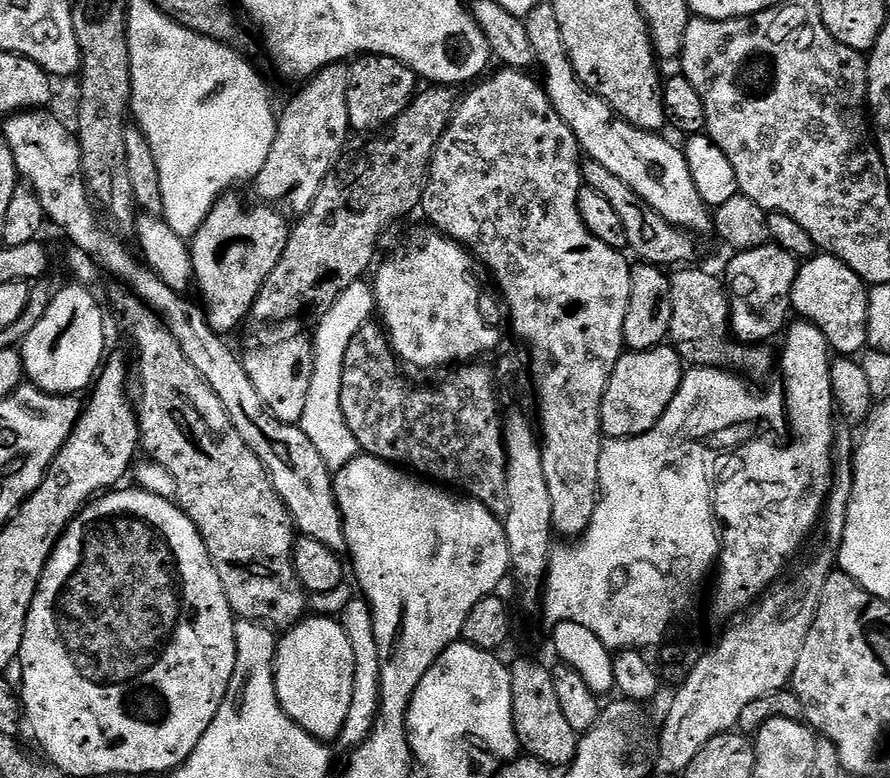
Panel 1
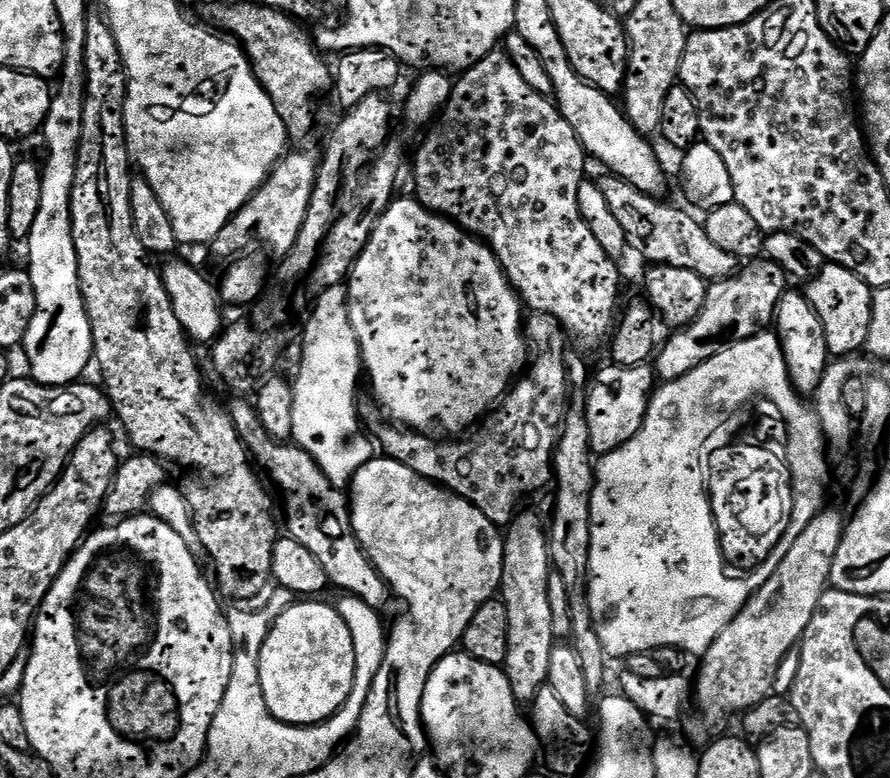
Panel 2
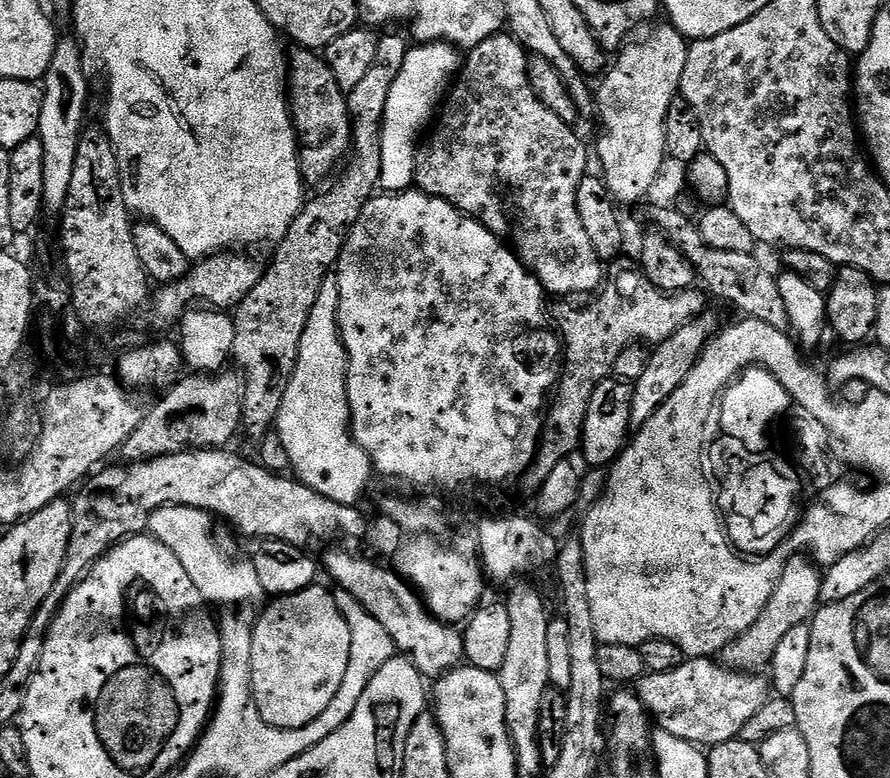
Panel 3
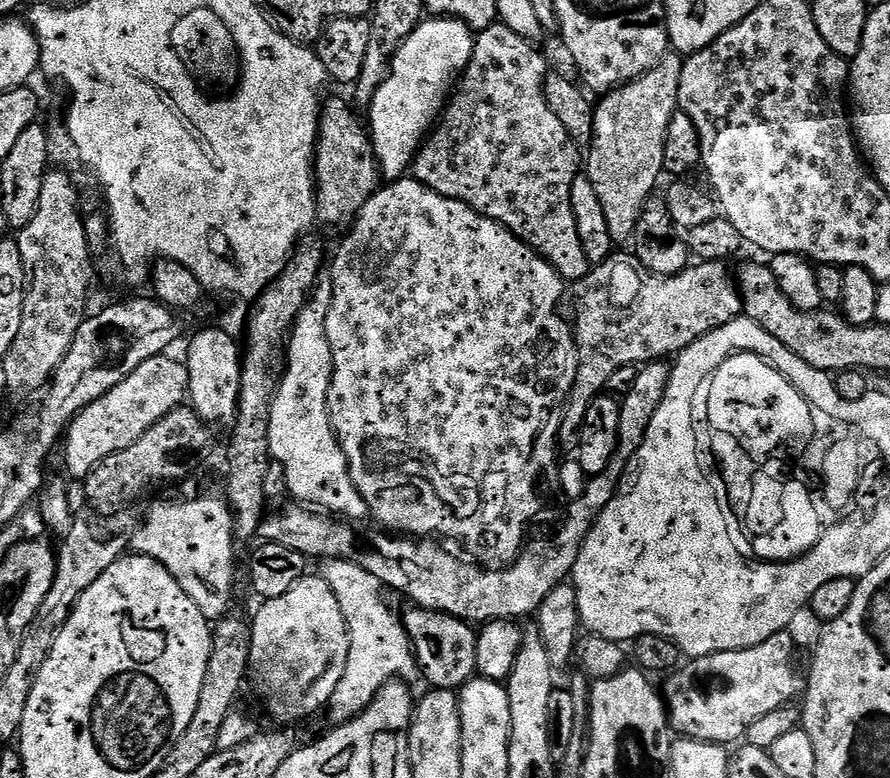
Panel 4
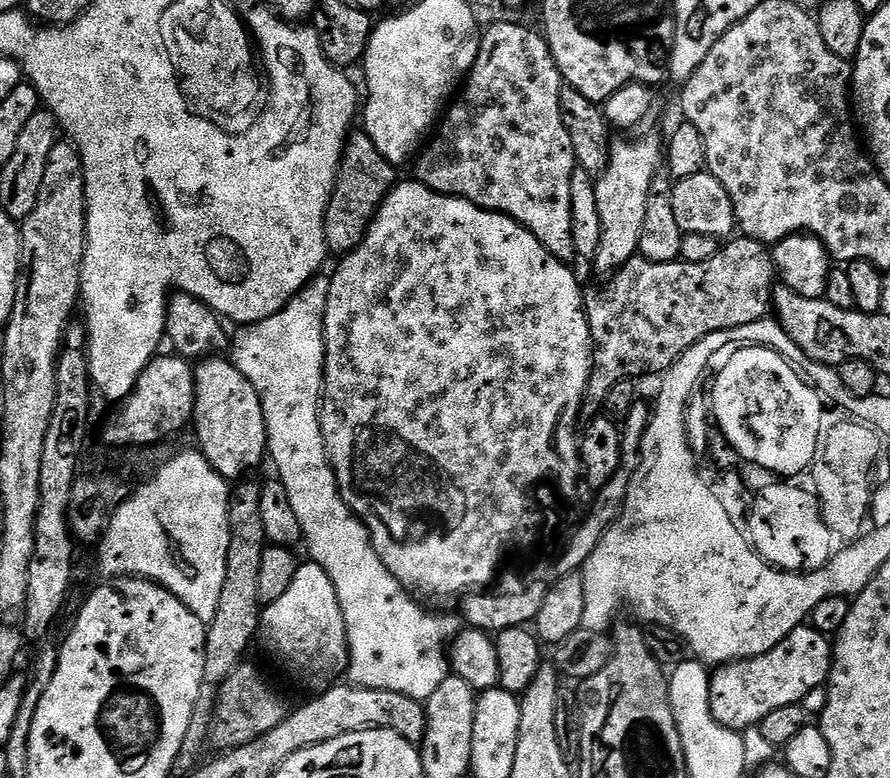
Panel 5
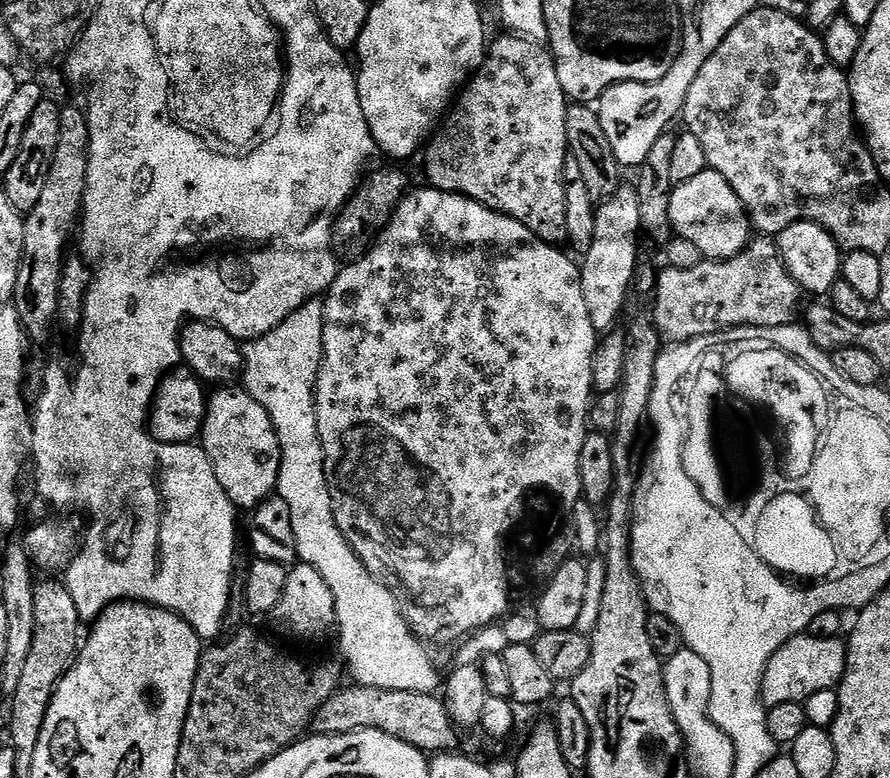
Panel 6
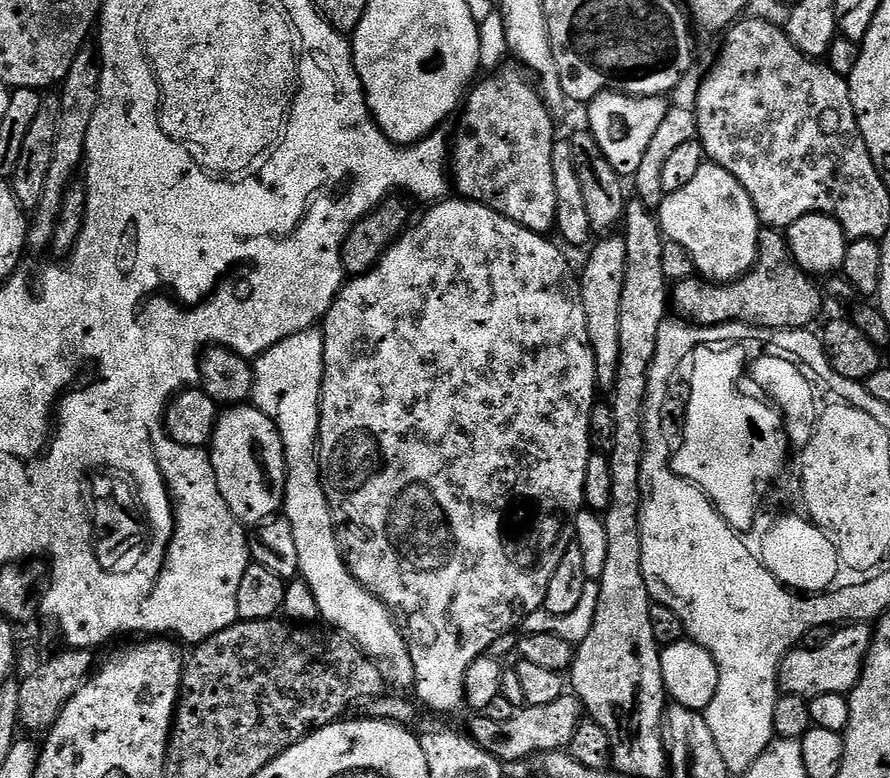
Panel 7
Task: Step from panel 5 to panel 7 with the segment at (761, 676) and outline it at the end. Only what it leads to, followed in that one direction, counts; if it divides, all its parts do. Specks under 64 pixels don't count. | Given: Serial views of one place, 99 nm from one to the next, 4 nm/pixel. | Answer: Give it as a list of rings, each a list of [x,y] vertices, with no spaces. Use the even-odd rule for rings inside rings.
[[[852,622],[833,631],[830,642],[826,642],[826,646],[793,648],[784,655],[784,661],[780,663],[779,691],[789,696],[801,696],[807,701],[814,700],[819,695],[843,696],[851,692],[864,669],[864,659],[872,645],[872,634],[873,629],[867,623]]]

